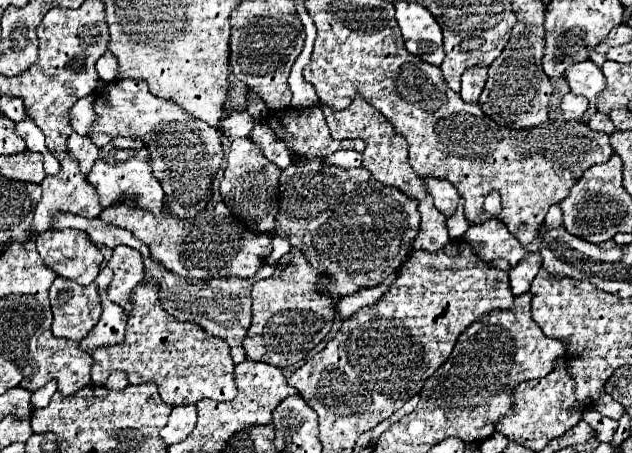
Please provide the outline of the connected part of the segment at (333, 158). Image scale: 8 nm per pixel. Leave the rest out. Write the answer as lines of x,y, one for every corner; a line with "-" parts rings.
355,149
337,151
329,157
325,157
325,161
329,165
339,165
339,167
345,167
345,169
353,169
353,167
361,167
361,153
357,153

